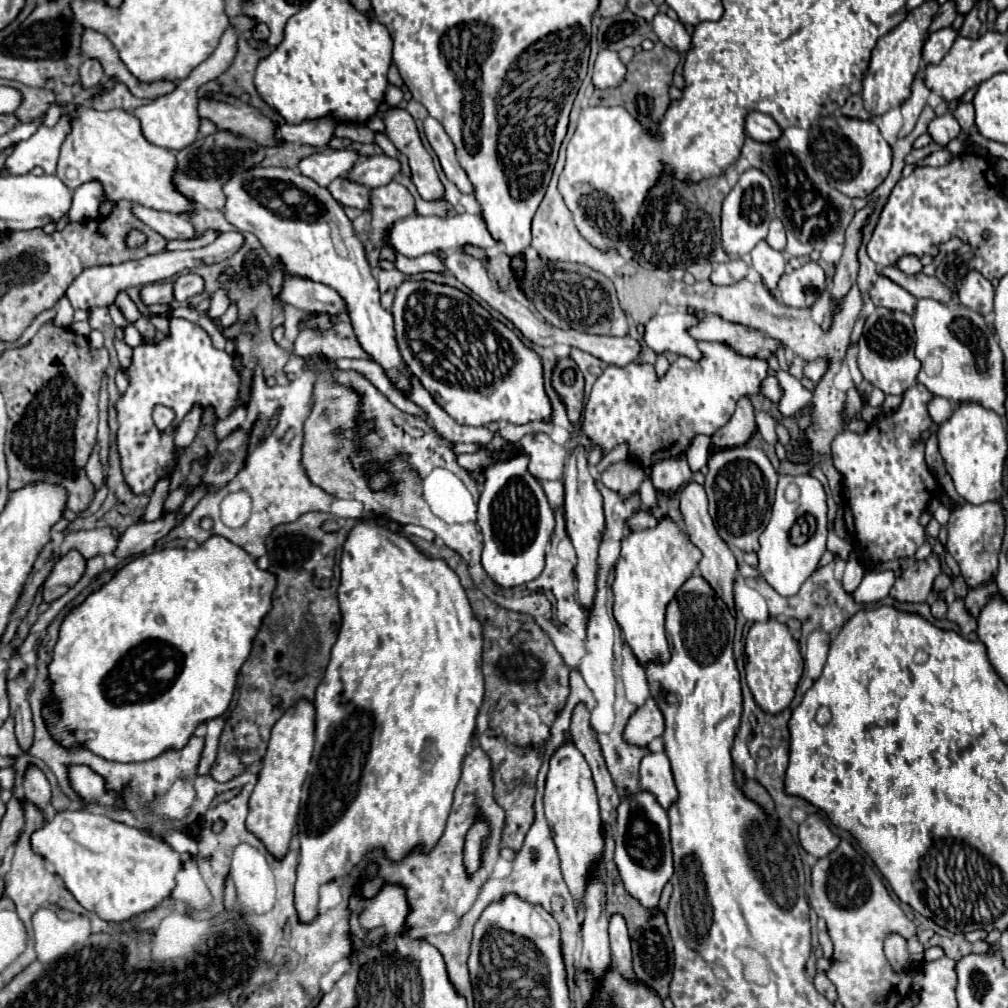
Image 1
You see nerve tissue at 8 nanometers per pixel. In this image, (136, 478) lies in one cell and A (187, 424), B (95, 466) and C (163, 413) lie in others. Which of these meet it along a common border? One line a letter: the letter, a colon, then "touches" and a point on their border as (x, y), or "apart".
A: touches (179, 425)
B: apart
C: touches (155, 423)

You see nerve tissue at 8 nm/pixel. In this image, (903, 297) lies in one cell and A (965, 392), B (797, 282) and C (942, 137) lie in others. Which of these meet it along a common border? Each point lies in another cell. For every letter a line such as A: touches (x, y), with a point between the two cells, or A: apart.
A: touches (914, 306)
B: apart
C: apart

